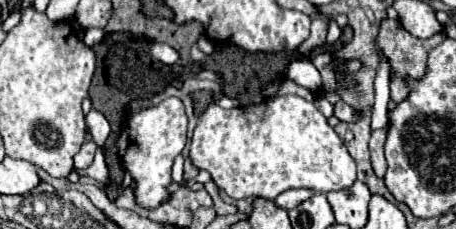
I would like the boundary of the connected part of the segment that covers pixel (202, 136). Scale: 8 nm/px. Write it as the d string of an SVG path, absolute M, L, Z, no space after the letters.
M279 96L265 100L261 104L251 104L245 108L225 110L219 104L211 104L195 126L189 156L199 170L209 170L213 182L225 190L231 198L265 198L275 200L281 192L291 188L307 188L313 192L345 190L357 180L357 168L347 152L343 140L327 124L327 118L315 108L313 102L301 96Z

